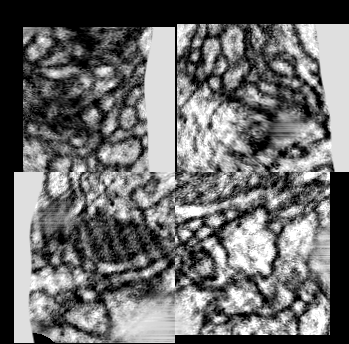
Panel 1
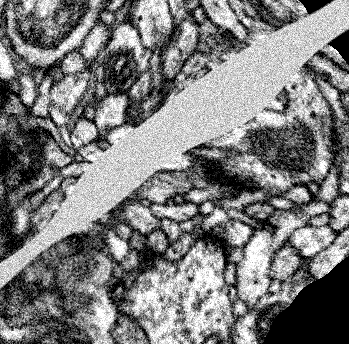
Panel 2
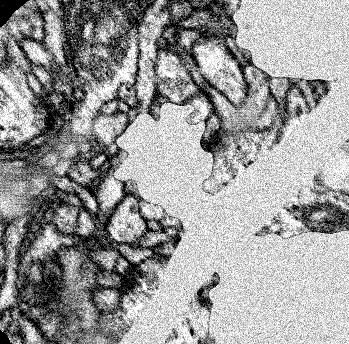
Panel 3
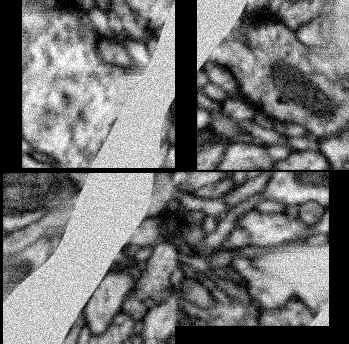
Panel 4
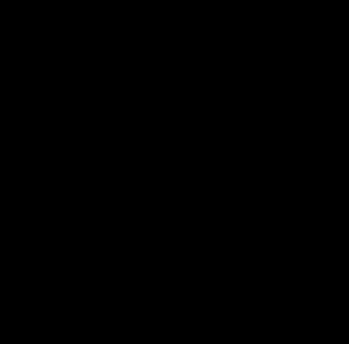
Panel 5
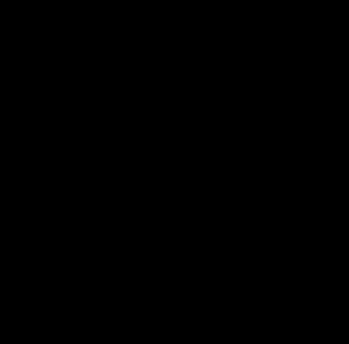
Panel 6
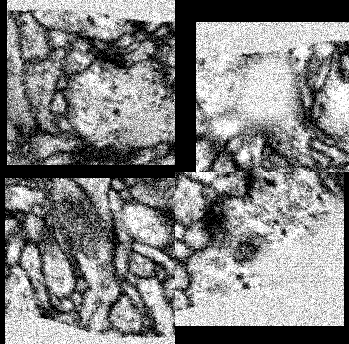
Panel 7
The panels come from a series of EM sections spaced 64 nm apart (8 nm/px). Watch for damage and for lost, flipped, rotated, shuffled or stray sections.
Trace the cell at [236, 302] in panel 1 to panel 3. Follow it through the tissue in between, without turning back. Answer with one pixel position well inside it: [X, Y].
[259, 87]

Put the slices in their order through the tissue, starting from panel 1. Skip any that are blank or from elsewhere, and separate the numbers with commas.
1, 2, 4, 3, 7

